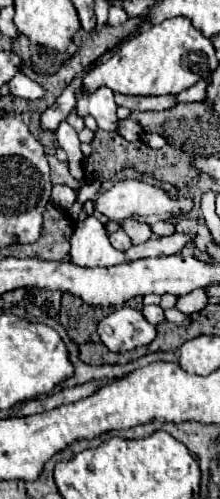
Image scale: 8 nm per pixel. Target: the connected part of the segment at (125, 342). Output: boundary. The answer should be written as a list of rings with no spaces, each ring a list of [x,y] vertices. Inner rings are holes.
[[[125,306],[105,316],[97,324],[97,334],[111,352],[127,352],[153,342],[155,326],[149,324],[139,310]]]

